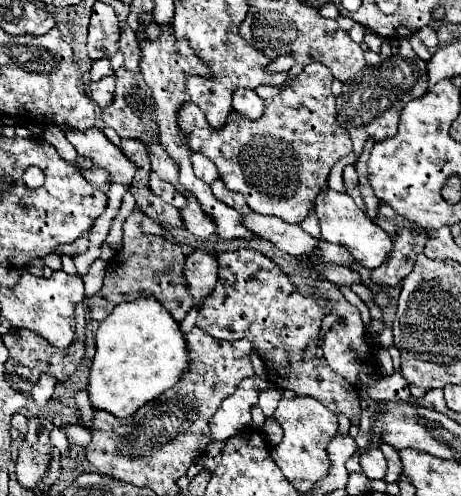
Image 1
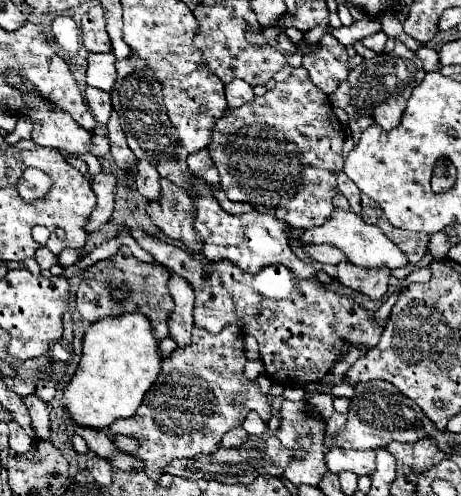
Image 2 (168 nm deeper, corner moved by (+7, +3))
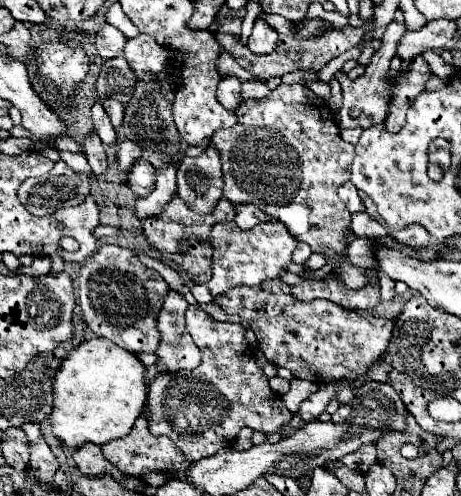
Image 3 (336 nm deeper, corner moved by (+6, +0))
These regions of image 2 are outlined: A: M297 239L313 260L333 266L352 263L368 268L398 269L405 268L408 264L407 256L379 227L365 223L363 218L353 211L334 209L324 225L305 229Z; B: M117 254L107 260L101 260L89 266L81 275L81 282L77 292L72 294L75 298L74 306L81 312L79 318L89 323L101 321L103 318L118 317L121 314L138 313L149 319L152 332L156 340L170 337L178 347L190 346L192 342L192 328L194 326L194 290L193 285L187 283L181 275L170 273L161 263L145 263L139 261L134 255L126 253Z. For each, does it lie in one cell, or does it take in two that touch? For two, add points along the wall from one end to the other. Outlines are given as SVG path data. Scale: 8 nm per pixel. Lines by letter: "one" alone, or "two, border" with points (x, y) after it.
A: two, border (301, 246), (331, 243), (338, 247), (350, 262)
B: two, border (171, 274), (167, 280), (167, 289), (173, 302), (173, 307), (166, 321), (169, 336)

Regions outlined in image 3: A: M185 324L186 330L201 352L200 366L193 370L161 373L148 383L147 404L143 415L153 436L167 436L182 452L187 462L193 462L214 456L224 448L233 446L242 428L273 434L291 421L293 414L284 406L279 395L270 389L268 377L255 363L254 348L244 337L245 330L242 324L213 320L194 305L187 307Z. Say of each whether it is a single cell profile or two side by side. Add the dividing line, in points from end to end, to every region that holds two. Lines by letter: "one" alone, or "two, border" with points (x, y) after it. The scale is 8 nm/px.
A: one

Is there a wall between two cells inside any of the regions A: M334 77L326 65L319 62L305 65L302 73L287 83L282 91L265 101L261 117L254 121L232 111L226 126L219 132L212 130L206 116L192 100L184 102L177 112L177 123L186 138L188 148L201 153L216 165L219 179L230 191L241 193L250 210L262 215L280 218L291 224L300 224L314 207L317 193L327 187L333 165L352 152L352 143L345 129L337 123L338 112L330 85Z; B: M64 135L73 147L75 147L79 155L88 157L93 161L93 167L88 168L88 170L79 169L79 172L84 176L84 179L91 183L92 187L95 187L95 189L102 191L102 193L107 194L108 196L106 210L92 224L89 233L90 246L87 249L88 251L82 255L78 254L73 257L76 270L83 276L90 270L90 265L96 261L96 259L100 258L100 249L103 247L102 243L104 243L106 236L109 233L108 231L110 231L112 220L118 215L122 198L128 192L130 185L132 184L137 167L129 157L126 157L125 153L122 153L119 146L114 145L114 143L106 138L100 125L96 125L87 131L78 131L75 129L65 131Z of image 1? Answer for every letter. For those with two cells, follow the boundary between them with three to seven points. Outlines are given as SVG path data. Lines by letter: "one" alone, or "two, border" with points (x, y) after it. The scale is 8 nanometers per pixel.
A: one
B: two, border (93, 166), (101, 167), (109, 174), (107, 194)

